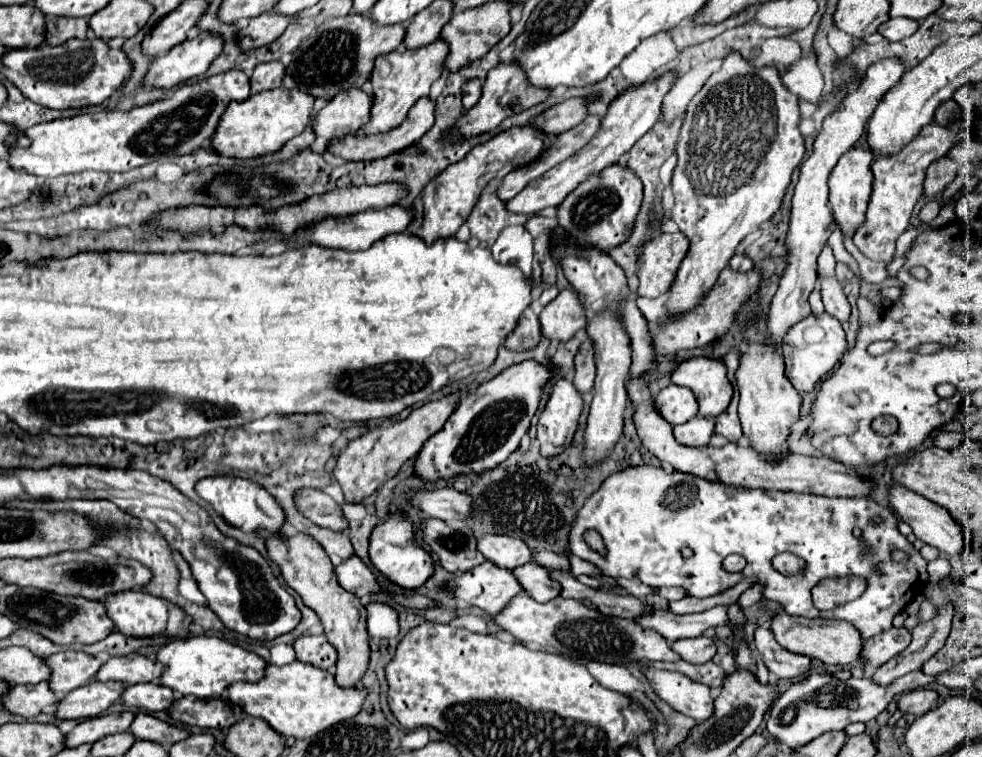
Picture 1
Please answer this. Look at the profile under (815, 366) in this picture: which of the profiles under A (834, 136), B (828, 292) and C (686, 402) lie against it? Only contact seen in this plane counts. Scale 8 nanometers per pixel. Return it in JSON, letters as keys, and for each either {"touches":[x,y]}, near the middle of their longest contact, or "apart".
{"A":{"touches":[790,327]},"B":{"touches":[833,316]},"C":"apart"}

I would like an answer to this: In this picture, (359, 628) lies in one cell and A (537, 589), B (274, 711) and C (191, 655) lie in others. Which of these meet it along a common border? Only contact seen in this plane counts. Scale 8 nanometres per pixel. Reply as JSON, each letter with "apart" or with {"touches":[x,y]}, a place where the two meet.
{"A":"apart","B":{"touches":[342,685]},"C":"apart"}

